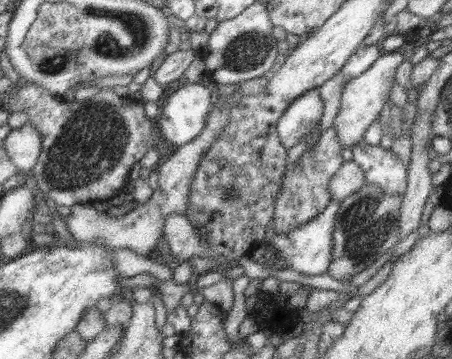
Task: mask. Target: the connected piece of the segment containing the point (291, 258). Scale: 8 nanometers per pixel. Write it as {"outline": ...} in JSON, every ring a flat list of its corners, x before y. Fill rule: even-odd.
{"outline":[[330,201,327,206,317,216,309,221,293,227,287,233,273,233,269,239,269,246,275,250,275,254,293,270,307,276,317,276,327,272,327,267,331,262,331,245,333,242,333,225,335,215,341,203]]}

